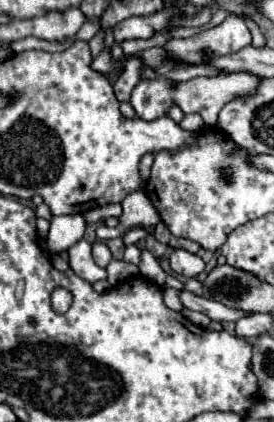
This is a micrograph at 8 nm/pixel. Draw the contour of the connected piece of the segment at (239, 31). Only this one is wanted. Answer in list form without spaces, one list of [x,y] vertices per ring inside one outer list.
[[[227,16],[219,26],[199,32],[187,40],[169,40],[167,52],[175,60],[187,64],[201,64],[211,54],[233,54],[251,44],[251,32],[243,18]]]

